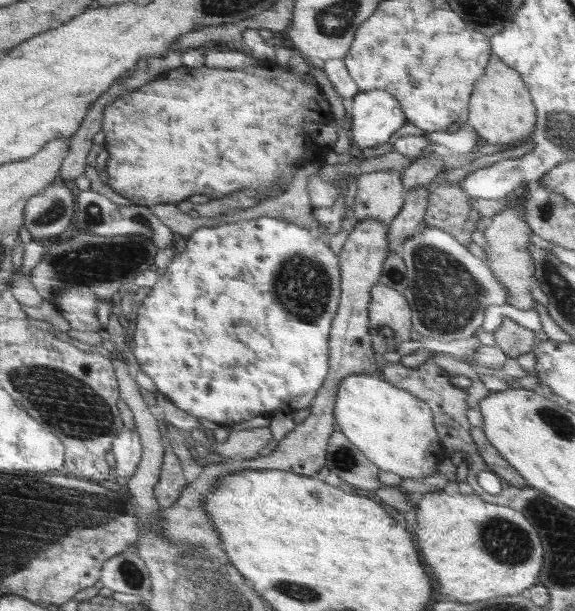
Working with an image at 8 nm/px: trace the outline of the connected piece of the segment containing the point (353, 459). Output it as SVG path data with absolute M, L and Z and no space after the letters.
M340 431L331 435L326 457L327 469L337 473L345 486L365 491L374 491L382 486L377 477L379 467L367 459Z

